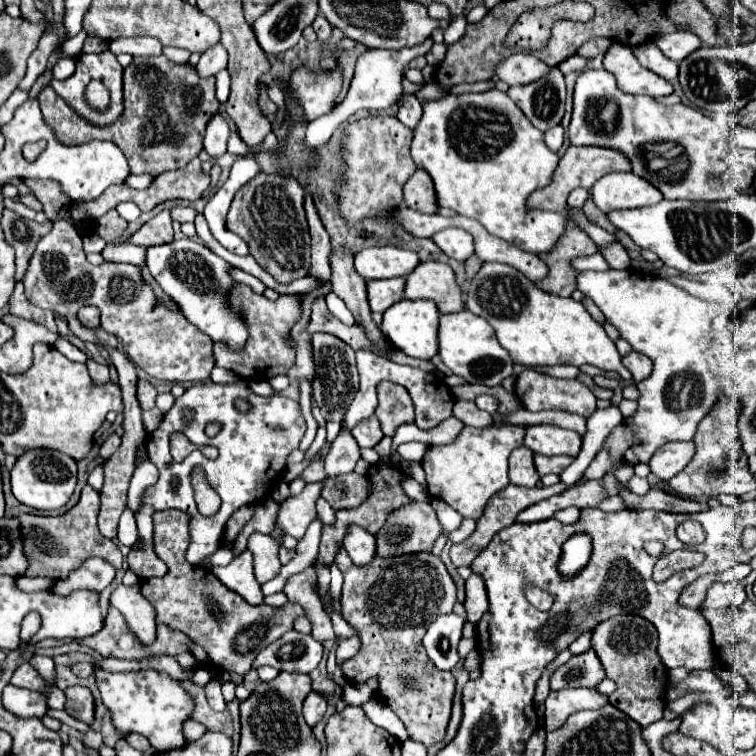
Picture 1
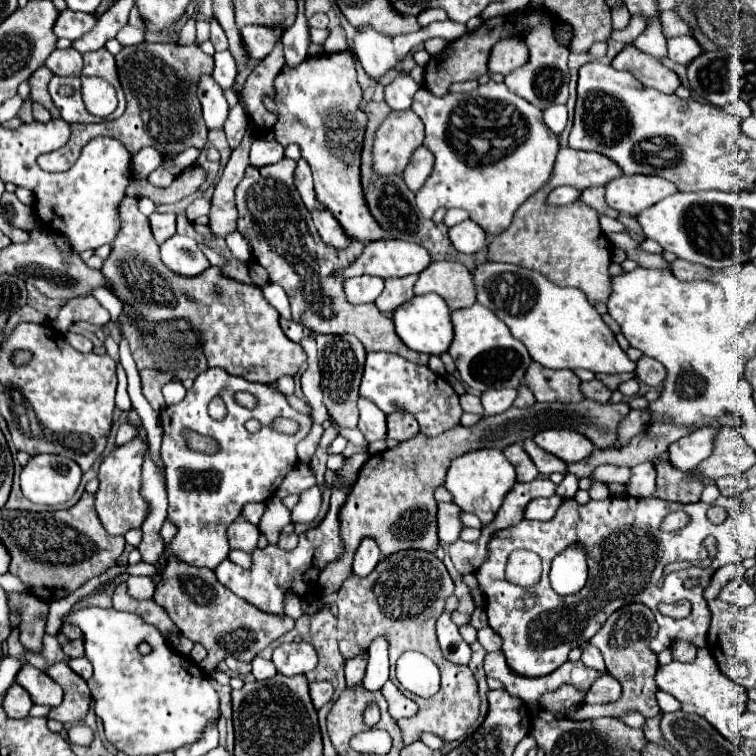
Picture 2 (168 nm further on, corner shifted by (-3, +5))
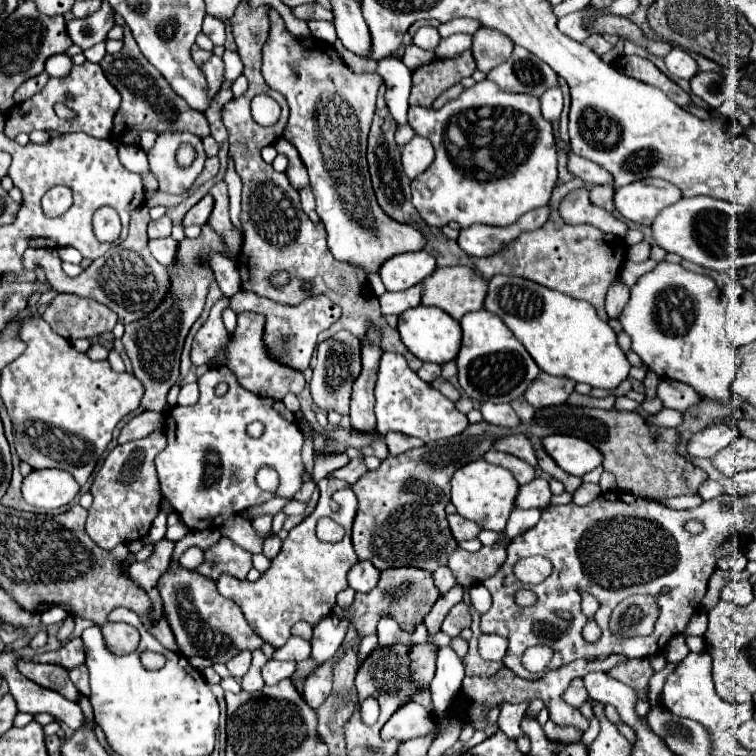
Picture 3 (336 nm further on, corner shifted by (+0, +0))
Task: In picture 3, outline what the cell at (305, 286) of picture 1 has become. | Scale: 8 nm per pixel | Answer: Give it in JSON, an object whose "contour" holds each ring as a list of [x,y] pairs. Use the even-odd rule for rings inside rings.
{"contour":[[[418,250],[388,258],[378,272],[386,290],[406,290],[422,282],[428,274],[434,272],[434,268],[436,268],[436,260],[428,252]]]}

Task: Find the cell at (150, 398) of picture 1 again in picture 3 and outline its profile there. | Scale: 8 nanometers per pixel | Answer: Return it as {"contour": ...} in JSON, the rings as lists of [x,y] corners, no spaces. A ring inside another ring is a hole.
{"contour":[[[202,226],[202,234],[196,240],[182,240],[180,242],[180,270],[170,270],[172,274],[172,292],[156,312],[148,314],[148,318],[142,318],[140,322],[132,322],[126,326],[126,332],[122,336],[124,348],[128,352],[128,358],[134,368],[134,376],[142,382],[144,386],[144,396],[140,400],[142,410],[152,410],[152,412],[164,412],[166,408],[166,394],[168,390],[176,384],[178,372],[180,372],[180,354],[184,340],[188,336],[188,330],[192,324],[198,320],[204,300],[208,294],[210,280],[214,278],[210,268],[202,268],[198,264],[198,252],[208,254],[208,250],[218,250],[222,252],[222,240],[220,236],[210,228]]]}

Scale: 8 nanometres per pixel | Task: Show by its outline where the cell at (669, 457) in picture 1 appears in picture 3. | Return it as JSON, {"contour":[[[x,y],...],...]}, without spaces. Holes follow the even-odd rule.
{"contour":[[[724,422],[716,426],[708,426],[690,438],[686,450],[694,458],[712,458],[724,446],[730,446],[738,438],[738,434],[740,432],[734,426],[724,424]]]}

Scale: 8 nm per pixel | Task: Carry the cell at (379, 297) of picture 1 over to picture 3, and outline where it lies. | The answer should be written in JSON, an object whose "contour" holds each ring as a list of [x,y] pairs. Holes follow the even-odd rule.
{"contour":[[[416,284],[408,290],[400,290],[400,292],[384,292],[380,296],[380,306],[382,306],[382,314],[402,314],[408,308],[414,308],[420,304],[420,294],[422,294],[422,284]]]}

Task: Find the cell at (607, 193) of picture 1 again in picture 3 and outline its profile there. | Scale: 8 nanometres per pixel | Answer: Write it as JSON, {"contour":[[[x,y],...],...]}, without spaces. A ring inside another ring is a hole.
{"contour":[[[644,178],[616,188],[614,206],[626,220],[650,226],[664,206],[670,206],[680,198],[680,190],[670,182],[658,178]]]}

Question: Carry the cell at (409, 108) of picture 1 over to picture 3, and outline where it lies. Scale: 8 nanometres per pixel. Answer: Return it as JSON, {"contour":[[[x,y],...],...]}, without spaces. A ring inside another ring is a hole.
{"contour":[[[384,58],[378,62],[376,70],[386,86],[386,104],[390,114],[398,124],[406,124],[408,96],[412,88],[412,70],[402,64],[398,58]]]}

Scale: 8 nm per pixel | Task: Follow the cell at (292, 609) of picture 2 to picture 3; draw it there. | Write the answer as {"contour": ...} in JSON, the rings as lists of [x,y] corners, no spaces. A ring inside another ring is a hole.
{"contour":[[[299,621],[291,628],[291,635],[306,638],[309,642],[312,639],[313,628],[305,621]]]}

